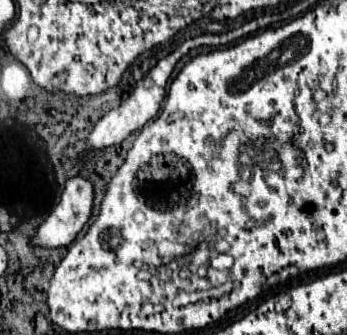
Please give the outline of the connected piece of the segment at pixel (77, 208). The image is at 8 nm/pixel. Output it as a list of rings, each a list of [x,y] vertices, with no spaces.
[[[81,174],[69,178],[65,182],[61,202],[39,226],[33,244],[45,248],[69,246],[91,218],[93,200],[95,200],[95,190],[87,178],[83,178]]]

